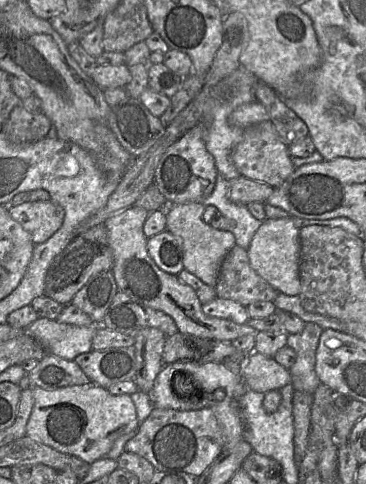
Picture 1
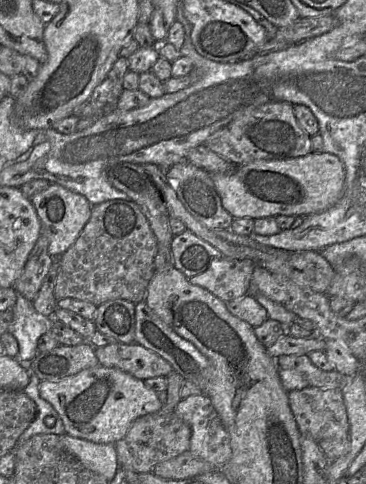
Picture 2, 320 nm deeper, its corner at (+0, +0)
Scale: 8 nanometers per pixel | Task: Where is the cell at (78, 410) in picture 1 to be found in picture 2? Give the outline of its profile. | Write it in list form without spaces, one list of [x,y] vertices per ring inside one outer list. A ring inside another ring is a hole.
[[[97,365],[58,381],[41,381],[38,390],[61,418],[65,434],[94,443],[115,444],[136,419],[162,408],[157,393],[143,381],[122,370]]]

